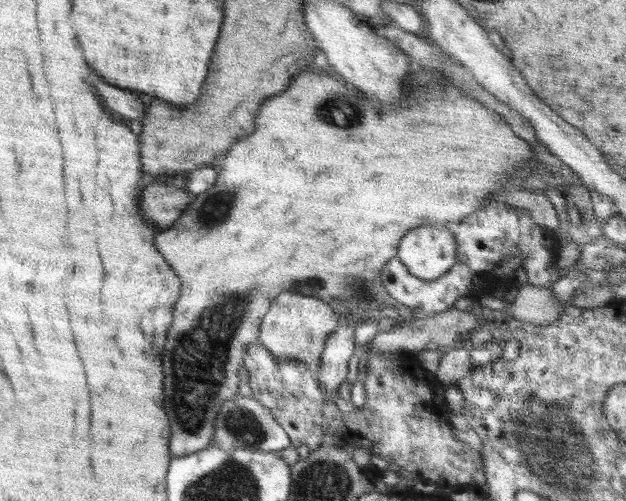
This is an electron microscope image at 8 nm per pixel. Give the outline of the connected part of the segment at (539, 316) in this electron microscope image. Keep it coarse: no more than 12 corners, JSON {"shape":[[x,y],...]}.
{"shape":[[525,284],[504,311],[541,327],[571,305],[553,286]]}

